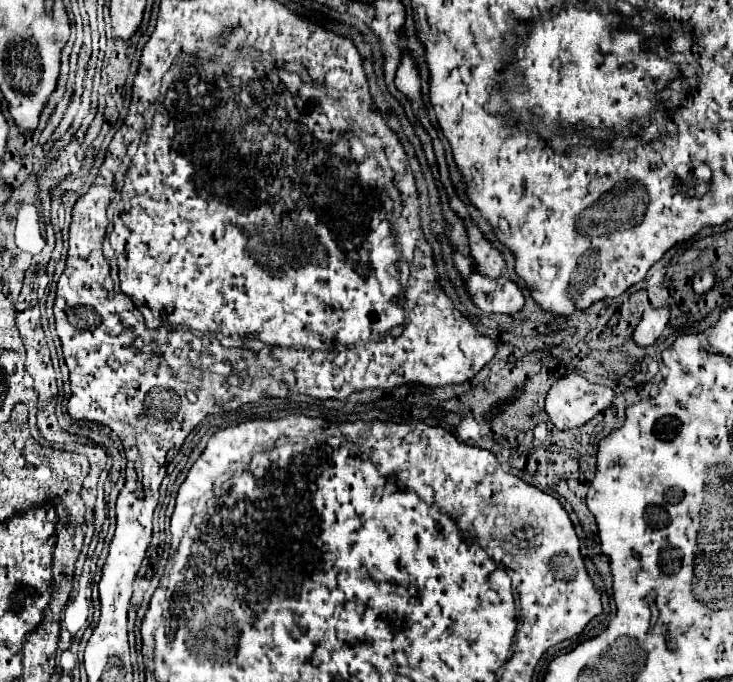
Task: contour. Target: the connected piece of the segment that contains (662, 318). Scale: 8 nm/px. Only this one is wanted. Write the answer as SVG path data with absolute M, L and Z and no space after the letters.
M665 307L661 309L647 309L641 323L637 325L635 333L633 333L633 339L637 345L651 345L659 335L661 331L665 329L669 321L669 311Z

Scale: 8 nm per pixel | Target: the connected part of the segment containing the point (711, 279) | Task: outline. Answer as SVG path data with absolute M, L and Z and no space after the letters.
M701 271L701 273L697 273L695 277L693 277L693 291L697 293L697 295L703 295L703 293L707 293L711 287L713 287L713 283L715 283L715 275L713 275L713 271Z

